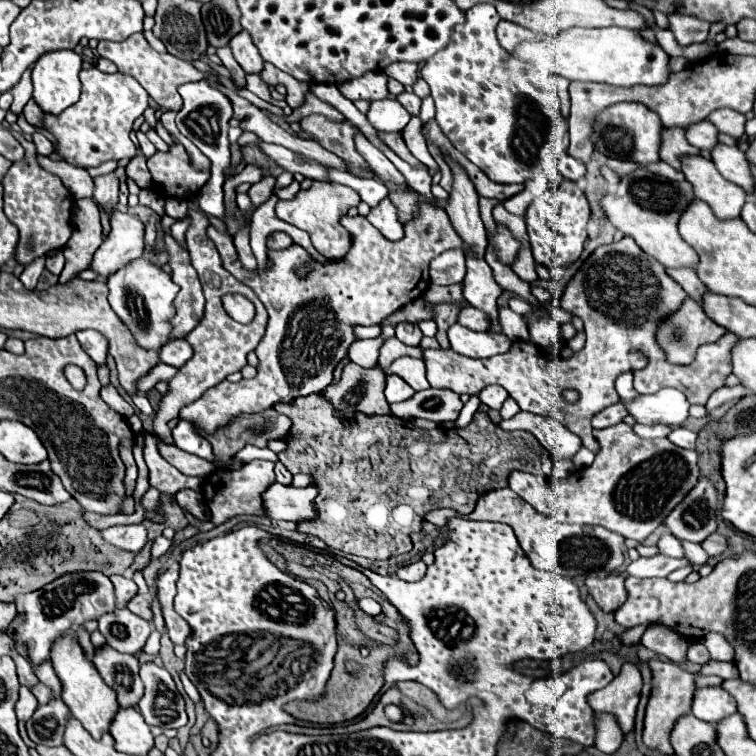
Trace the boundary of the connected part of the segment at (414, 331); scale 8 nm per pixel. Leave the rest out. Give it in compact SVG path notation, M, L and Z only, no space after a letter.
M400 322L396 326L396 338L400 342L404 342L406 346L418 346L420 340L422 340L422 332L416 324L410 324L410 322Z

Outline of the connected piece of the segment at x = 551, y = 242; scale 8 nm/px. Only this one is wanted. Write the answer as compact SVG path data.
M562 182L556 190L546 192L542 198L534 200L526 212L528 240L534 262L558 268L574 264L580 258L586 242L588 218L590 218L590 206L576 182Z

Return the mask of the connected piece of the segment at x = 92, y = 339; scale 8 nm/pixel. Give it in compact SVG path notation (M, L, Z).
M80 330L76 334L80 346L84 348L84 352L96 362L96 366L104 366L106 364L106 356L108 356L108 340L96 332L96 330Z

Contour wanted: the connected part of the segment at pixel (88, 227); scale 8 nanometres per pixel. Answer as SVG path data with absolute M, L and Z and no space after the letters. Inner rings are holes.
M92 198L76 200L76 214L72 218L72 226L74 226L74 234L64 248L66 264L58 278L60 284L74 280L82 270L88 270L94 252L102 244L100 214Z

